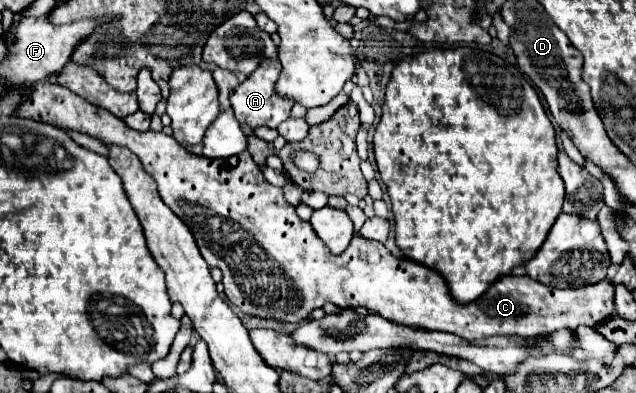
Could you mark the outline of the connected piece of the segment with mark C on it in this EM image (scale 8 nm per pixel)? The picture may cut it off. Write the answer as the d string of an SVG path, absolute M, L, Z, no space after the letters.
M40 81L34 85L34 93L16 109L18 117L28 117L34 121L44 121L56 125L60 129L74 129L86 133L102 143L124 145L132 153L136 153L144 165L144 169L156 179L158 193L162 201L190 227L198 249L204 261L210 267L218 267L222 271L224 293L230 303L234 303L242 313L258 315L264 319L276 319L286 323L306 321L308 315L324 307L326 303L334 303L342 309L350 307L366 307L370 313L380 313L388 321L396 321L402 325L446 331L464 339L482 339L492 335L518 335L518 337L546 337L548 333L568 329L576 333L578 325L596 327L608 321L614 315L614 285L604 279L596 285L586 285L580 289L552 289L540 285L540 281L532 281L530 277L500 277L480 299L468 305L458 305L452 301L446 281L432 269L414 263L410 259L396 259L382 243L368 241L364 237L354 237L348 249L340 255L330 253L330 249L320 241L314 233L312 225L302 221L296 215L296 209L284 199L282 189L270 185L262 171L252 161L250 153L238 153L236 157L212 161L204 155L194 155L186 151L174 137L154 131L134 131L122 119L114 117L106 109L100 109L70 89Z

